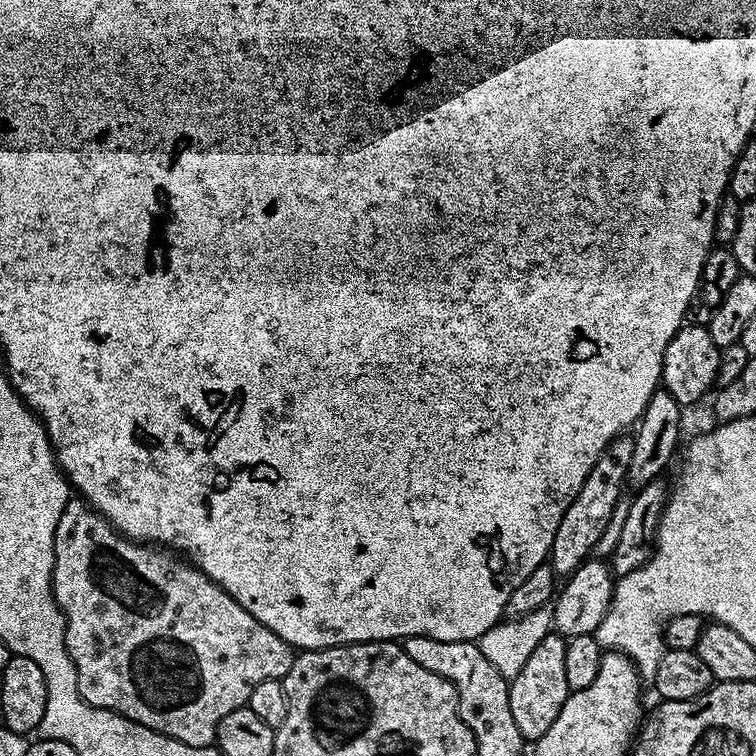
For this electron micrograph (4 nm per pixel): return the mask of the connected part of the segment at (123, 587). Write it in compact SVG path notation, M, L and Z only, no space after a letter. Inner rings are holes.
M80 498L69 499L66 510L62 514L62 518L58 518L58 530L54 530L54 570L52 571L52 593L56 599L56 605L60 607L62 613L62 627L64 629L63 647L70 654L70 658L76 667L76 673L78 674L78 690L82 694L82 698L94 706L122 714L126 718L130 718L134 722L138 722L142 726L146 726L158 734L166 734L178 742L186 742L186 746L207 748L215 745L218 722L222 722L222 718L226 718L226 714L231 714L234 710L245 707L248 703L248 699L250 698L250 690L254 690L254 686L258 686L258 682L266 682L267 680L283 681L284 676L290 670L290 666L294 659L294 649L292 645L286 643L282 638L278 638L278 634L274 634L274 630L270 630L266 626L262 626L262 622L258 622L258 618L254 618L254 614L250 614L250 610L242 610L242 606L238 606L238 602L234 602L234 598L230 598L230 594L226 594L226 590L222 590L222 586L218 586L206 574L202 574L202 570L198 570L195 564L189 562L187 559L181 558L179 555L169 554L167 551L161 550L159 547L153 546L151 543L137 542L135 540L128 539L127 536L116 531L116 529L108 523L108 519L106 517L95 512L87 502Z

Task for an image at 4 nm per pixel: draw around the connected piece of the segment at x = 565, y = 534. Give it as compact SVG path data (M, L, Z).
M628 434L615 436L606 446L606 450L602 450L602 454L598 454L598 462L594 462L594 470L590 470L590 474L586 474L586 478L582 482L582 490L578 490L578 494L574 498L574 502L570 502L562 522L558 522L558 530L554 534L550 553L552 570L557 577L571 576L578 565L591 557L594 544L606 530L607 520L614 513L614 506L617 505L618 498L625 495L630 458L633 454L634 442L632 436Z

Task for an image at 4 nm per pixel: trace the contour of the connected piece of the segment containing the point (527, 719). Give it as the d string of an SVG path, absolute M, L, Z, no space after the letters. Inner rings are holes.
M559 634L546 635L526 664L519 670L516 677L510 680L508 686L510 694L510 714L514 714L514 723L524 735L525 741L535 742L554 726L554 718L562 710L562 706L569 698L569 690L566 686L566 640Z

